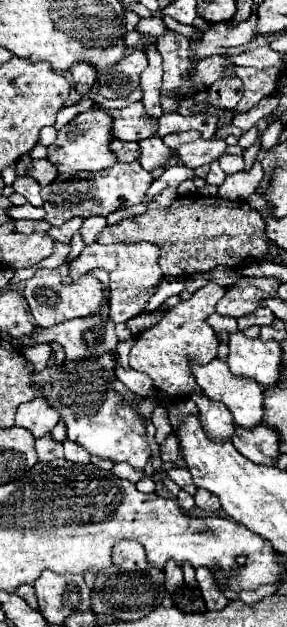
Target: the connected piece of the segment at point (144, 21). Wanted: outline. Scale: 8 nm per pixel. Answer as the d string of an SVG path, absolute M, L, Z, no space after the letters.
M161 17L141 18L136 25L135 31L151 37L160 37L167 32L168 28Z

